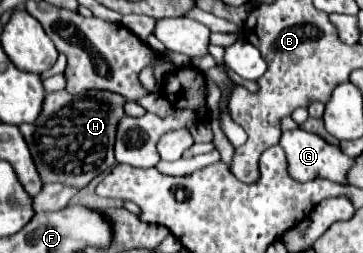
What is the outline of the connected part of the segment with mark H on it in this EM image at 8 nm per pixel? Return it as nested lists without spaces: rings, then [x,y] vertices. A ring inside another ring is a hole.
[[[66,90],[52,92],[46,96],[42,104],[42,112],[38,114],[38,120],[34,124],[20,124],[20,132],[30,148],[30,154],[34,158],[36,170],[42,176],[44,184],[50,182],[60,182],[72,188],[86,188],[98,174],[110,170],[116,160],[114,160],[114,138],[116,138],[116,126],[118,120],[124,116],[122,106],[126,100],[114,92],[102,92],[102,90],[88,90],[78,96],[68,94]]]

